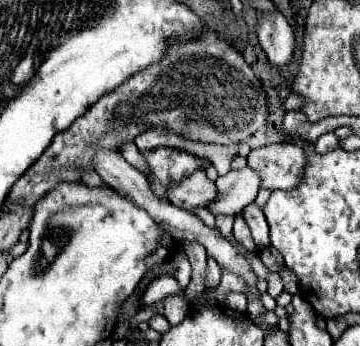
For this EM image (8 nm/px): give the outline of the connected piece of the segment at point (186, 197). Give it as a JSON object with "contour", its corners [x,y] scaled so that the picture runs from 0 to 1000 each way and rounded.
{"contour":[[[542,488],[525,512],[469,535],[464,546],[469,581],[519,610],[581,592],[581,581],[592,581],[597,564],[603,564],[603,540],[592,523],[569,512],[564,488]]]}

